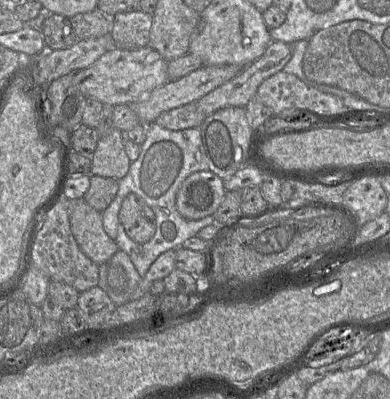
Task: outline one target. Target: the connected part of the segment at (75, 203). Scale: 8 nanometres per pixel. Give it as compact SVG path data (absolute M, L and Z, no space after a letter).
M83 198L69 200L69 221L72 234L81 251L97 265L104 264L119 250L115 240L104 231L102 214L89 206Z

